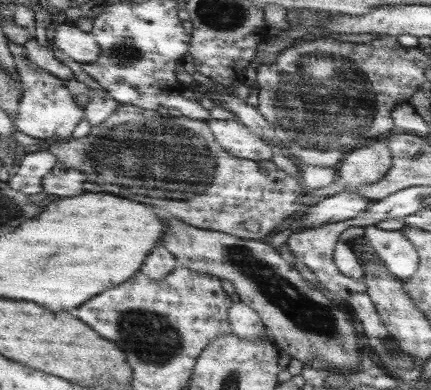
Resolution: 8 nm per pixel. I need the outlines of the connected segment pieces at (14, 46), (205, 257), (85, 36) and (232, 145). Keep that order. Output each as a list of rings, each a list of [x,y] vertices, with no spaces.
[[[6,41],[9,53],[13,57],[15,73],[22,86],[22,97],[19,99],[16,115],[13,119],[17,132],[41,138],[41,140],[53,141],[53,138],[69,137],[75,125],[82,119],[82,108],[73,102],[72,94],[67,91],[64,80],[55,78],[52,74],[39,70],[37,66],[29,64],[29,60],[23,54],[24,48],[13,41]]]
[[[167,218],[165,236],[161,245],[170,252],[179,267],[185,267],[196,273],[211,275],[233,284],[235,294],[244,305],[250,306],[261,319],[264,332],[273,340],[284,358],[295,358],[305,363],[316,358],[333,368],[349,369],[358,366],[358,356],[362,352],[361,342],[357,340],[356,331],[347,313],[339,311],[336,301],[323,290],[317,290],[305,281],[294,267],[280,257],[277,249],[266,243],[237,238],[214,230],[187,226],[175,218]]]
[[[60,18],[55,20],[52,40],[64,57],[81,65],[93,62],[99,54],[99,47],[90,32],[84,32]]]
[[[235,118],[209,119],[206,123],[214,141],[227,154],[252,161],[270,160],[272,146],[255,136]]]

